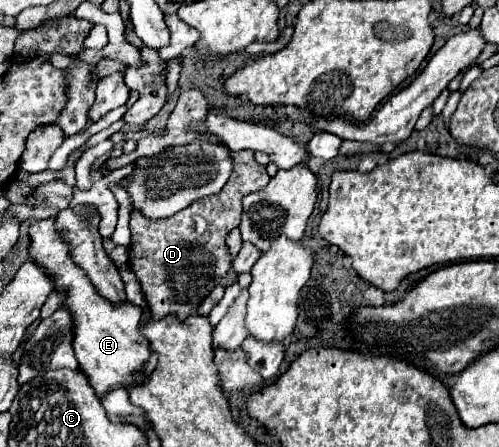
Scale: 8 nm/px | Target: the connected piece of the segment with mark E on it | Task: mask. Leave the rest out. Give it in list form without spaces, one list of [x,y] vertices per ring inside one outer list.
[[[55,216],[39,220],[29,226],[29,260],[41,266],[53,282],[53,290],[61,290],[65,294],[61,310],[71,314],[73,320],[73,350],[75,358],[79,360],[81,372],[89,376],[91,386],[95,388],[97,396],[107,394],[111,388],[117,386],[133,386],[141,378],[133,380],[131,374],[141,370],[143,362],[149,358],[151,350],[149,344],[139,334],[139,320],[143,310],[133,302],[125,300],[123,304],[115,304],[103,298],[95,286],[91,284],[89,276],[83,268],[79,268],[71,258],[71,244],[61,238],[61,232],[55,226]]]

